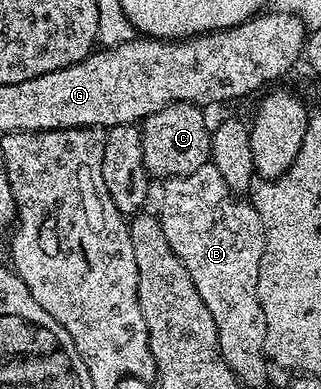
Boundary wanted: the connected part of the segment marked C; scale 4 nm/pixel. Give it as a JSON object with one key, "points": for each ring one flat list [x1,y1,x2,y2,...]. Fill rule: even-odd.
{"points":[[171,103,166,109,158,109,139,124,142,137,142,161,153,180,167,181,194,173,212,157,212,131,204,120,199,106,194,103]]}

